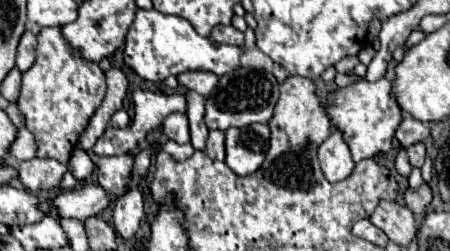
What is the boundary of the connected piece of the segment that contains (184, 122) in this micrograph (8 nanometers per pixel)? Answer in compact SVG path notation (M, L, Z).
M170 113L162 123L164 135L176 143L188 143L190 131L188 131L188 117L184 113Z

